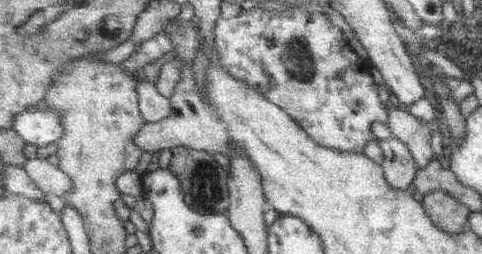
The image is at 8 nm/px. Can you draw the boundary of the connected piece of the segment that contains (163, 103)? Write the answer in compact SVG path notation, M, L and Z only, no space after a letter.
M143 80L138 84L141 96L142 114L149 123L159 123L173 115L171 100L158 89L151 80Z

